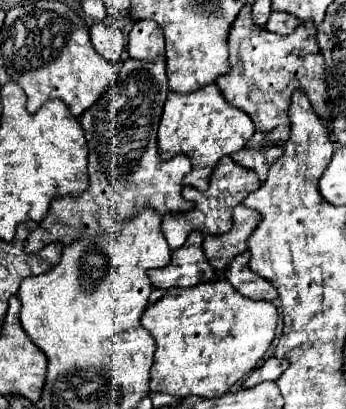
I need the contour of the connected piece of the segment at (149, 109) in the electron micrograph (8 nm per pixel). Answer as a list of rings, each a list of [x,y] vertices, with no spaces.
[[[160,55],[154,61],[140,61],[140,59],[128,57],[120,65],[116,81],[108,87],[108,91],[102,93],[100,99],[80,115],[80,123],[82,123],[82,129],[86,133],[86,141],[88,141],[88,149],[90,149],[90,153],[88,153],[90,185],[78,197],[64,195],[64,197],[56,197],[50,203],[50,211],[48,211],[46,219],[40,223],[40,227],[36,231],[32,231],[28,235],[28,239],[24,243],[28,253],[40,251],[40,247],[54,243],[54,241],[68,245],[68,243],[76,241],[80,235],[94,235],[96,229],[106,231],[116,221],[132,217],[144,205],[150,205],[152,209],[156,209],[160,213],[168,213],[168,211],[184,213],[184,211],[194,207],[194,203],[186,201],[180,193],[182,191],[182,179],[192,171],[192,161],[186,155],[176,155],[176,157],[164,161],[160,157],[158,145],[156,145],[156,129],[158,129],[158,123],[160,123],[160,107],[164,107],[168,91],[170,91],[170,87],[168,87],[168,79],[166,79],[166,59],[164,59],[164,55]]]

